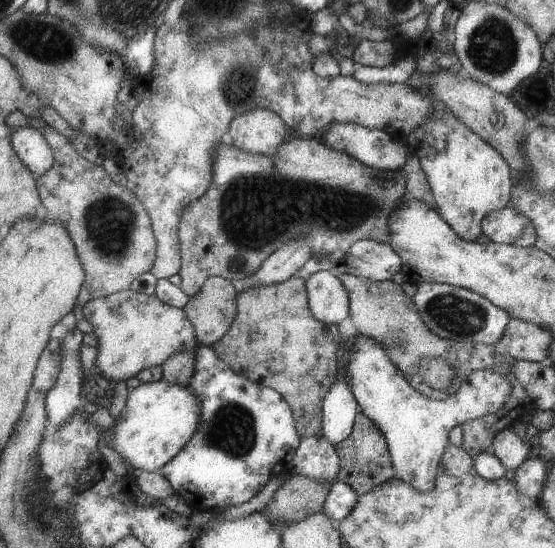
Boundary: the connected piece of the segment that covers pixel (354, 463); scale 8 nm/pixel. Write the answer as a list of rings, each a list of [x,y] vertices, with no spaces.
[[[361,411],[355,414],[353,433],[350,433],[341,443],[337,443],[337,453],[341,453],[341,470],[336,473],[337,479],[349,484],[358,496],[395,477],[384,434]]]

